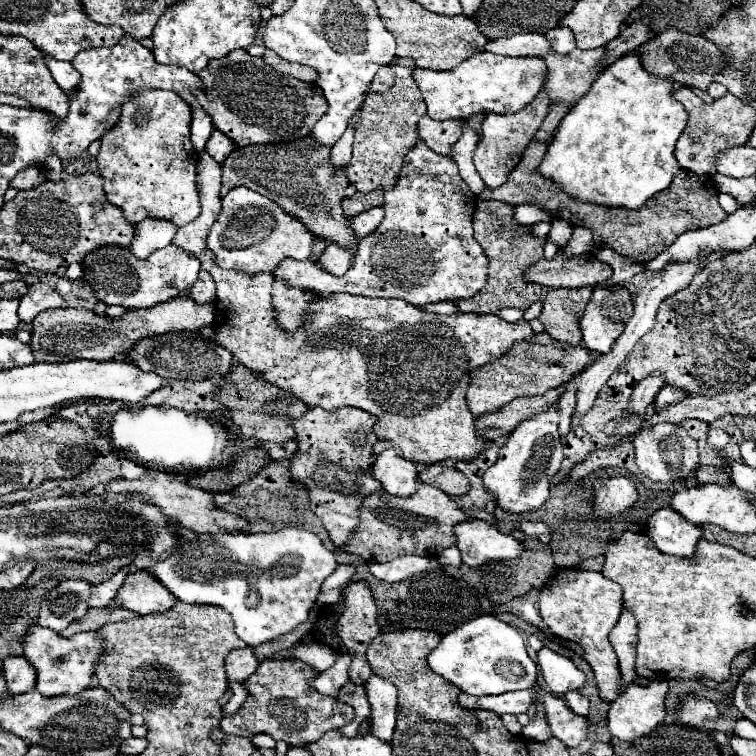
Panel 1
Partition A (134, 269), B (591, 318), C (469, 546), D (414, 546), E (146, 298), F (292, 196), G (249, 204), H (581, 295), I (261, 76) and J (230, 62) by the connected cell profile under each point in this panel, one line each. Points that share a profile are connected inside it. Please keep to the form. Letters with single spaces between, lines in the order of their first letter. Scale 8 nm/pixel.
A E
B
C
D
F
G
H
I J

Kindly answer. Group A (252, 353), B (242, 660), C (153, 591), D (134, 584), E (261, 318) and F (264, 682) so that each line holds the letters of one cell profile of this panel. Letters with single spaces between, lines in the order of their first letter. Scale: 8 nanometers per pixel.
A E
B
C D
F

